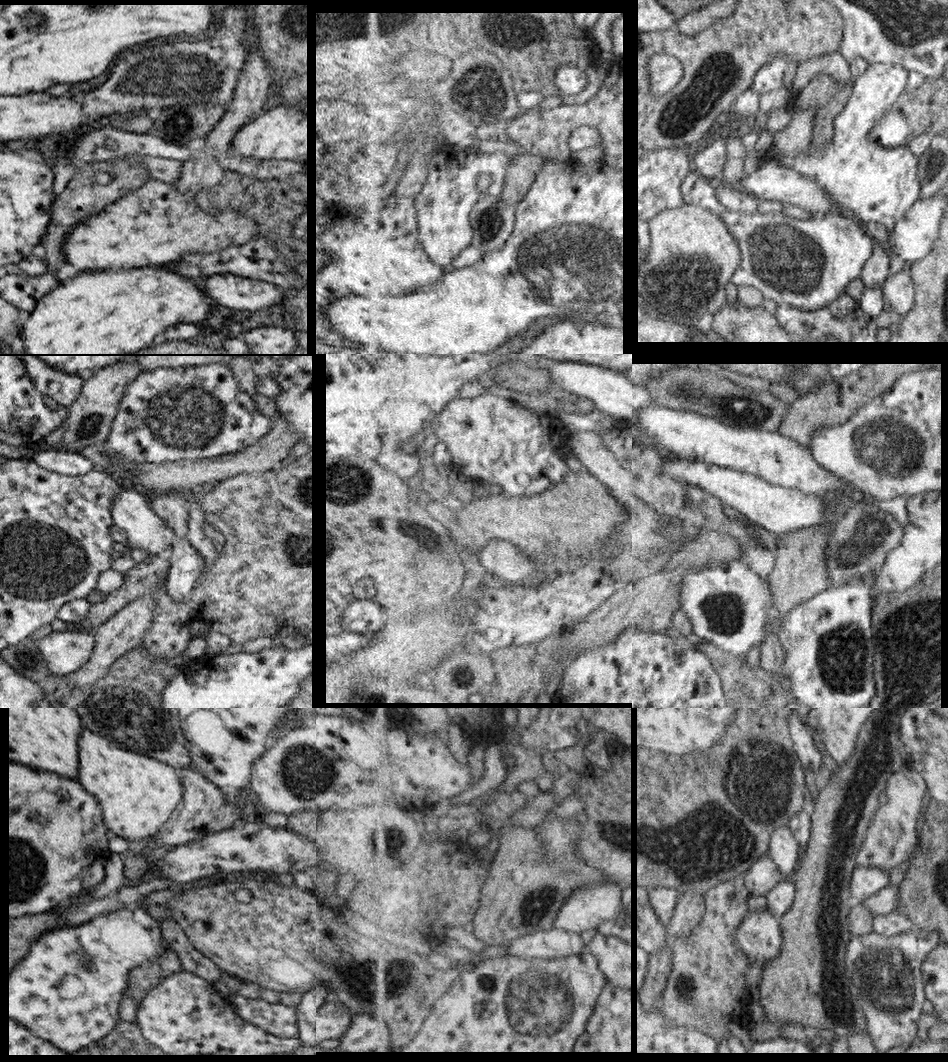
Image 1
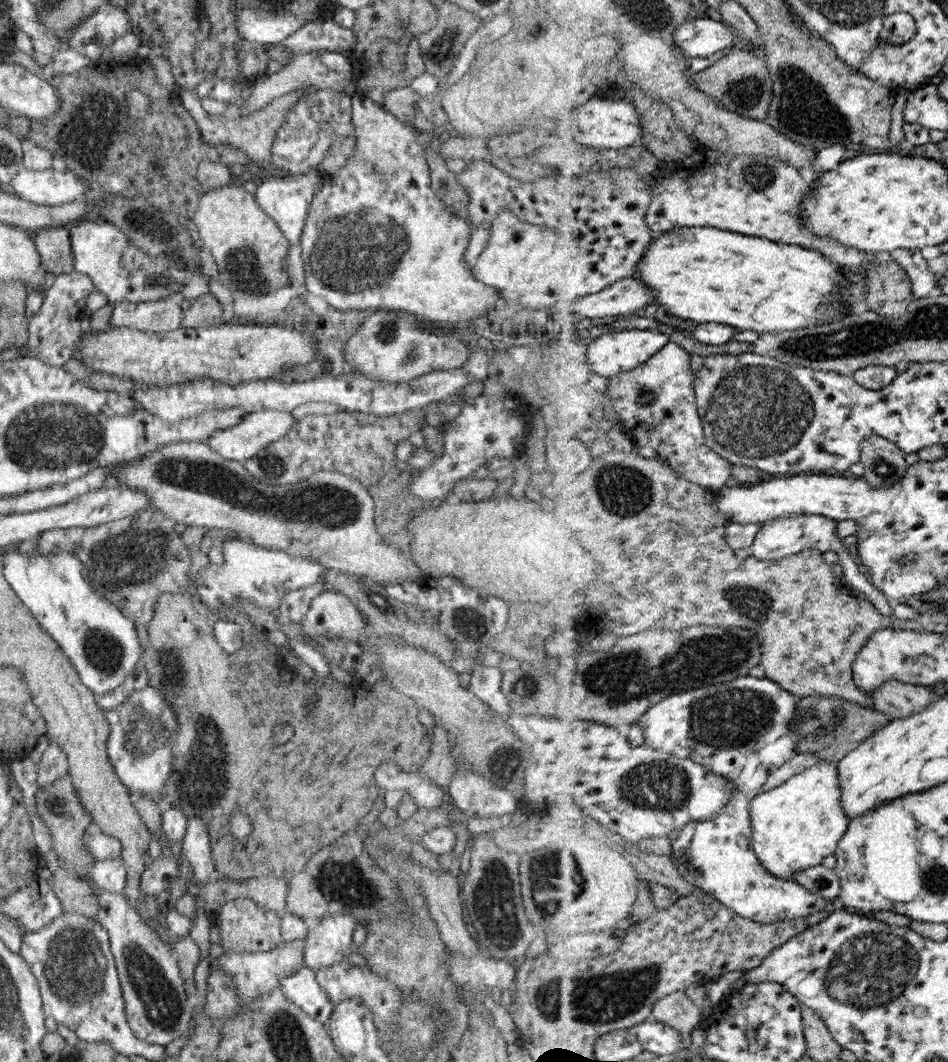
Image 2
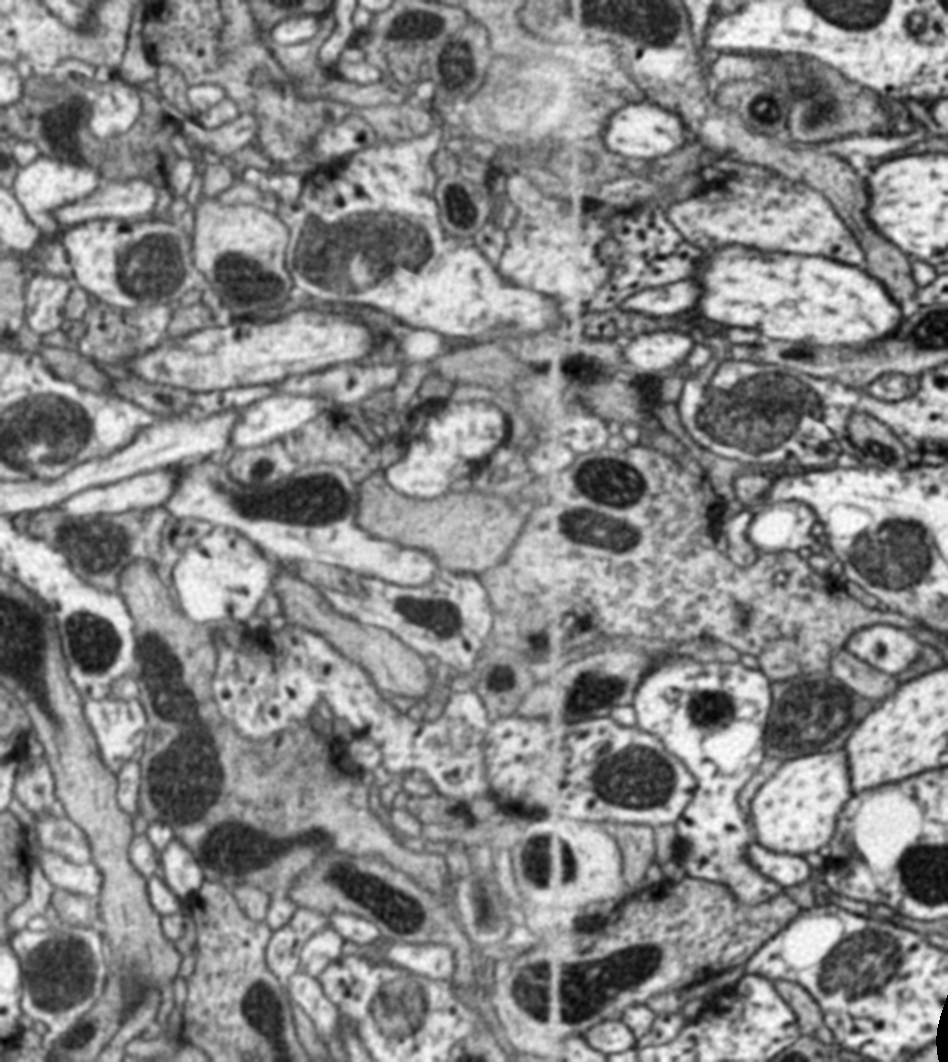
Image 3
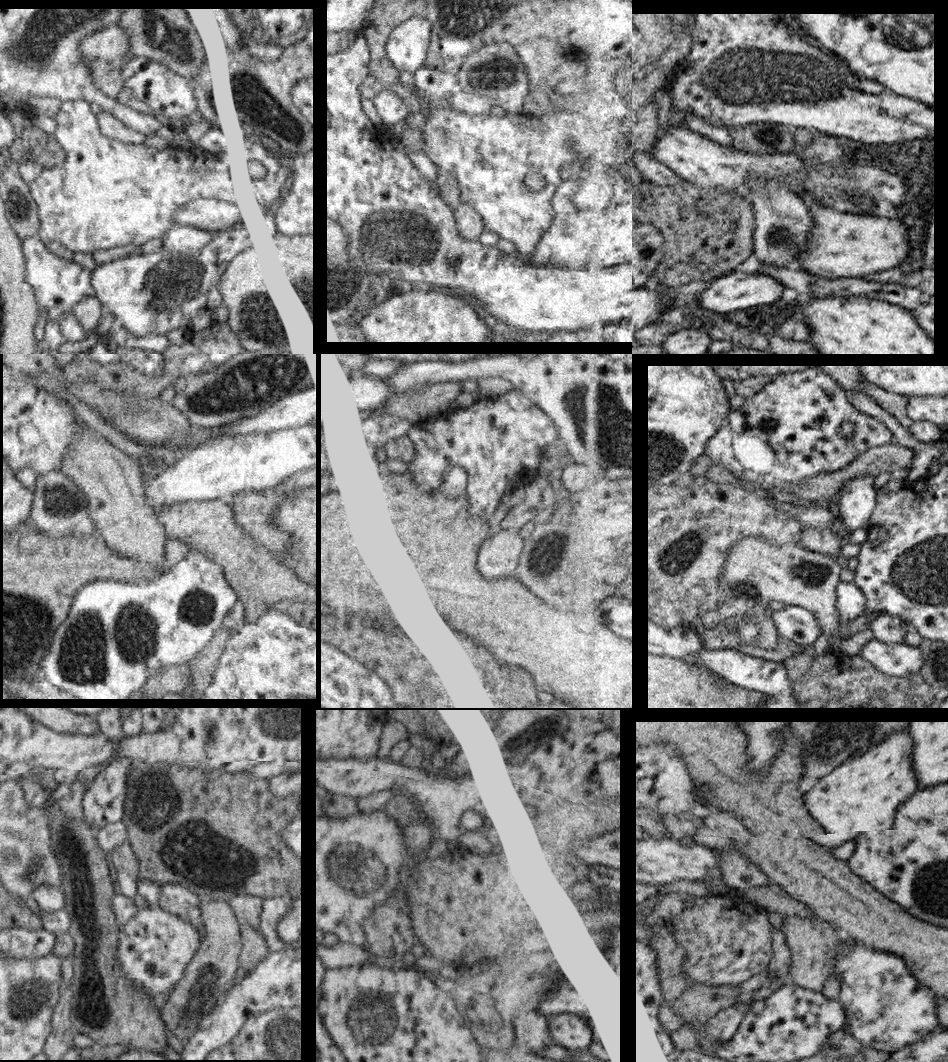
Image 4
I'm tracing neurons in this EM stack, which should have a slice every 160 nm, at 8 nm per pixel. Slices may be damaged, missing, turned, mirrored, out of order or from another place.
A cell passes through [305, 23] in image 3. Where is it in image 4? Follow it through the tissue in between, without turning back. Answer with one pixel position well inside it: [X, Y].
[350, 3]

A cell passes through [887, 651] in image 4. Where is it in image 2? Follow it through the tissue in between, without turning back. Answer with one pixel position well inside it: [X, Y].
[922, 659]

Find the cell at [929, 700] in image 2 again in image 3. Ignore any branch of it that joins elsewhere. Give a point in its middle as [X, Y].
[872, 684]

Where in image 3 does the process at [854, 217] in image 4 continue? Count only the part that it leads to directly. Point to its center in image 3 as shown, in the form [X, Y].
[774, 214]

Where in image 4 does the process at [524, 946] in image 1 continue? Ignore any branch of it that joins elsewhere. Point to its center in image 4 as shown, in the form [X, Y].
[342, 954]

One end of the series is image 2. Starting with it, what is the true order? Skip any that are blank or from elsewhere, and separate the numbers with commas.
2, 3, 1, 4

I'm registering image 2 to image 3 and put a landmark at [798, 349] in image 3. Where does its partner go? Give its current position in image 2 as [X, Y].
[787, 344]

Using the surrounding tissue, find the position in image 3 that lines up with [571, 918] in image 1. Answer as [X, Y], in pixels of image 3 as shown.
[363, 923]

